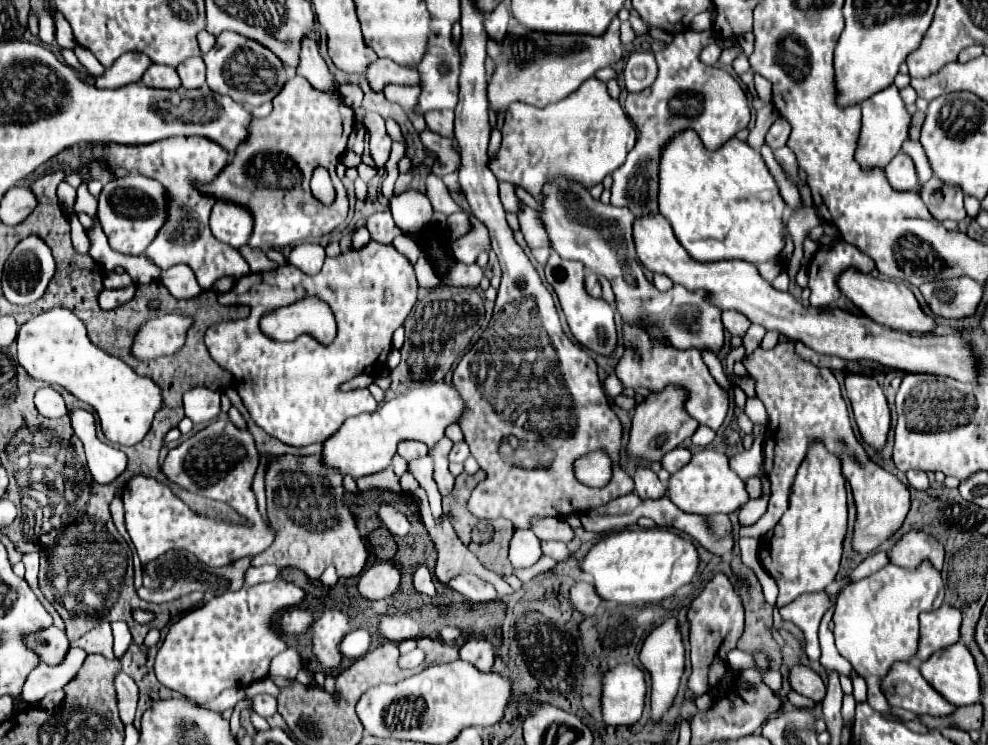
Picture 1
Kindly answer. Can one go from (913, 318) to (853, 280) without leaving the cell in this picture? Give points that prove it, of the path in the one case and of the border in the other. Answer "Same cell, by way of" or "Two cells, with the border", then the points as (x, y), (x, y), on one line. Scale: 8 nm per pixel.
Same cell, by way of (882, 295)

